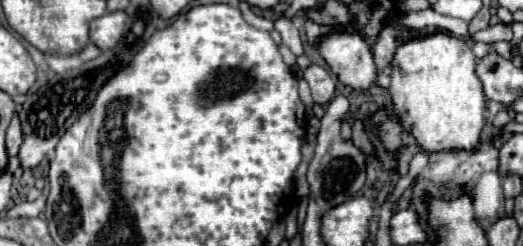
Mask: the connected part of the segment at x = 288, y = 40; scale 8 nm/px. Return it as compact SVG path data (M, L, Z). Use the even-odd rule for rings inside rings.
M285 18L275 20L275 30L281 34L283 44L289 46L295 56L303 54L303 44L301 44L301 38L299 38L299 30L289 20L285 20Z

